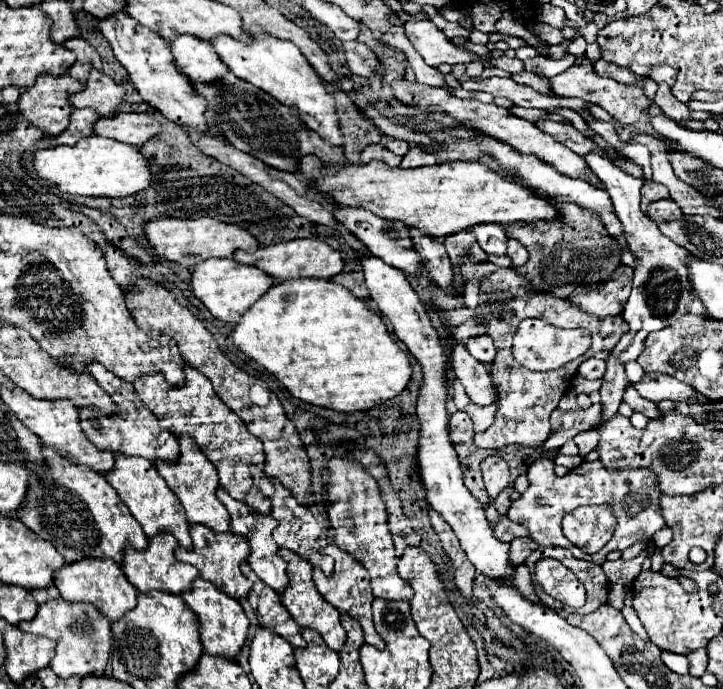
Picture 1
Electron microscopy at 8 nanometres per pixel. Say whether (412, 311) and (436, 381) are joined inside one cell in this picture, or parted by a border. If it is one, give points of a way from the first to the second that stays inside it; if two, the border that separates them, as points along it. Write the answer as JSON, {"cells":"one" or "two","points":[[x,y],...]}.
{"cells":"one","points":[[415,346]]}

